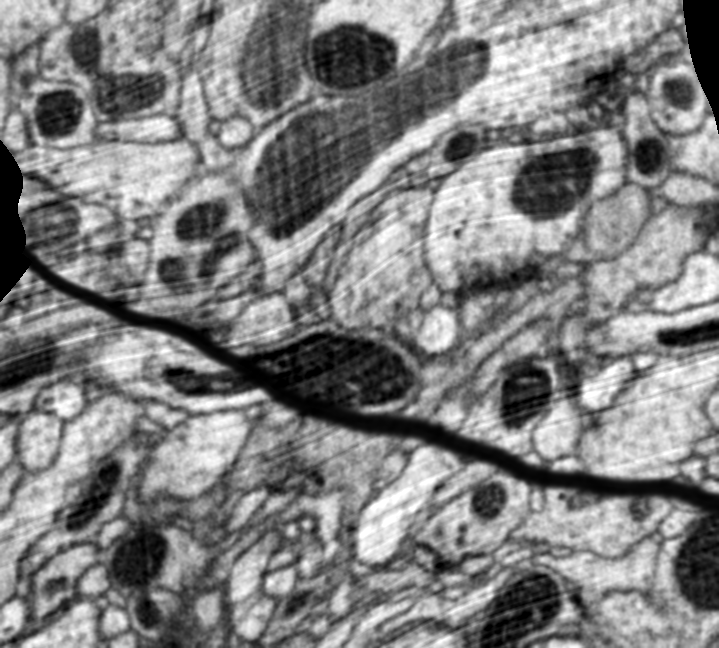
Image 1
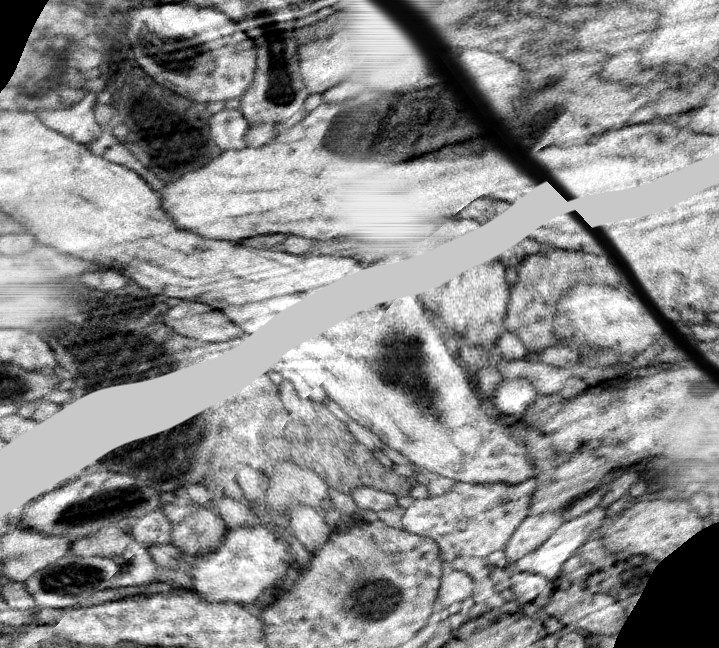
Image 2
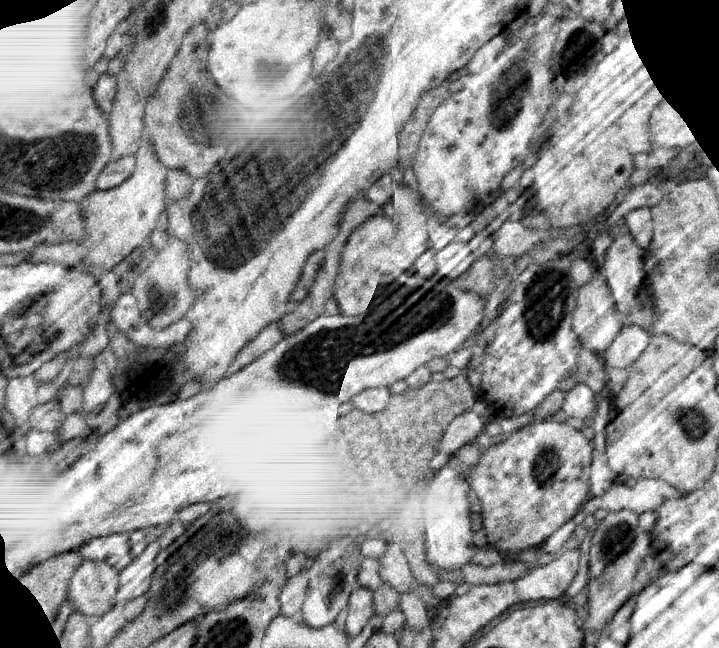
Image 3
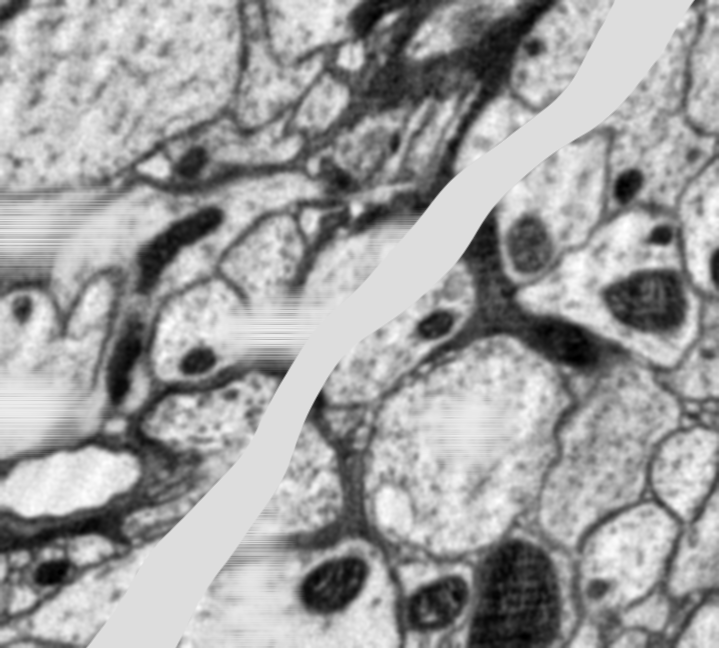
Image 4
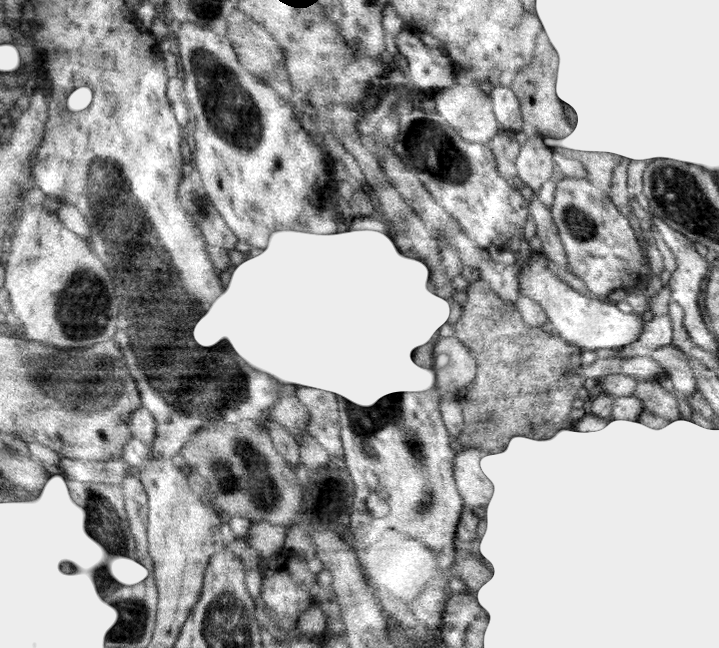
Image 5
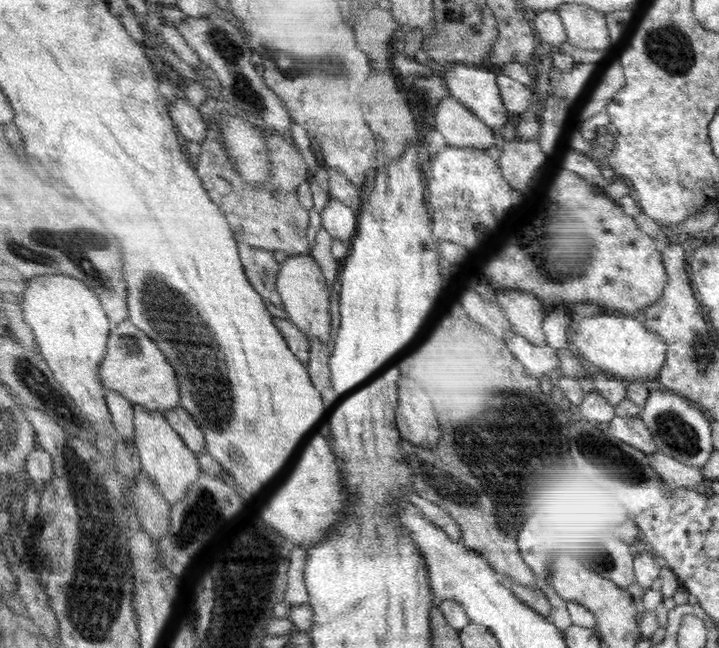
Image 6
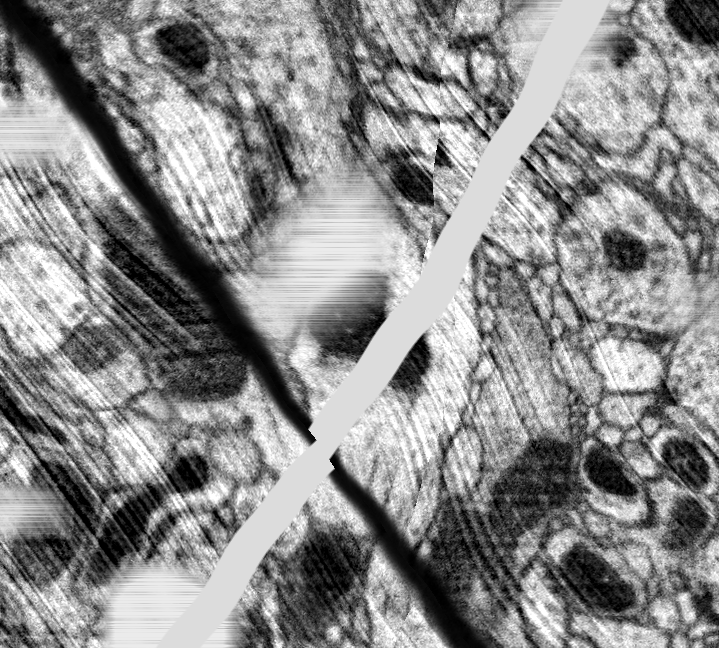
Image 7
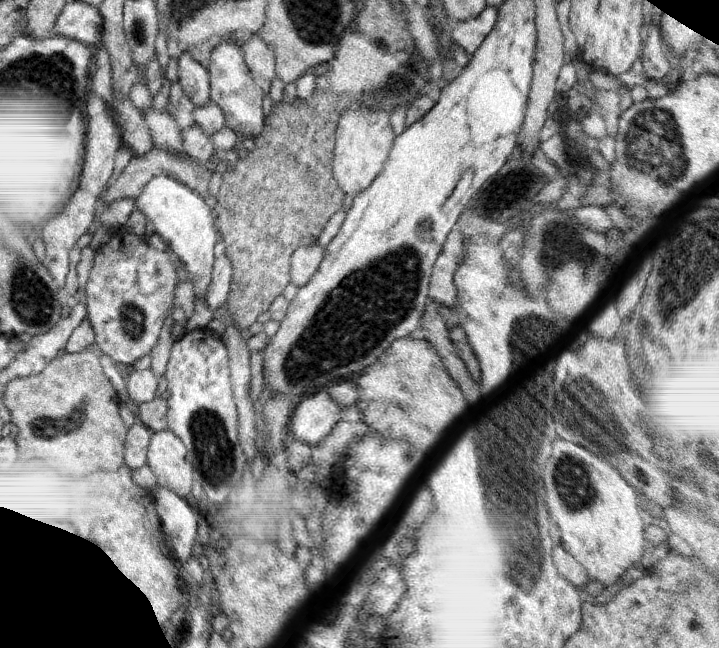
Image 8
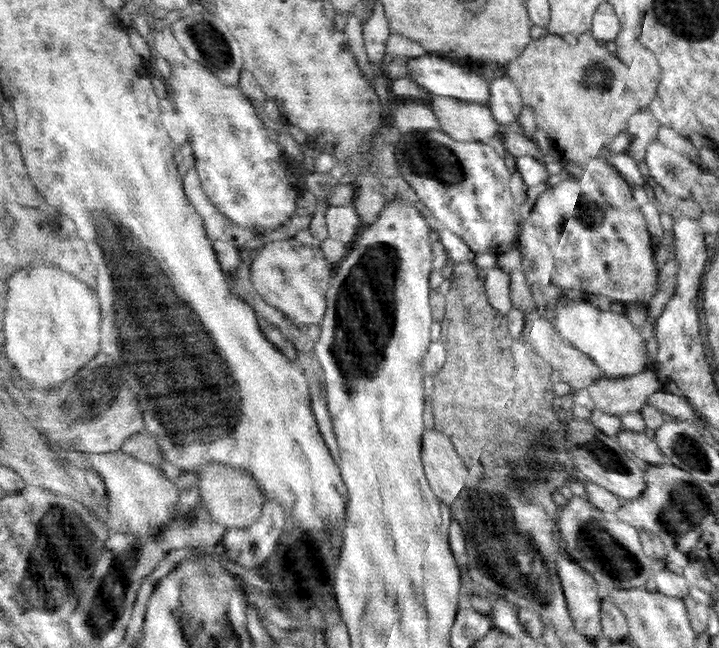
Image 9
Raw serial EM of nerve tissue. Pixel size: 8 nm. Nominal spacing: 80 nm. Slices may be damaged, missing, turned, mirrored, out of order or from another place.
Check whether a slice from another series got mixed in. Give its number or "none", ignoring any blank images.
4

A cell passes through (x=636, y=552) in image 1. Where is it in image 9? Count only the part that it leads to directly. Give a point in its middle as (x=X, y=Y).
(x=645, y=127)

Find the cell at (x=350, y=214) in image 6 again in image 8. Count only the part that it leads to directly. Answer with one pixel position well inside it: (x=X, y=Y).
(x=314, y=414)

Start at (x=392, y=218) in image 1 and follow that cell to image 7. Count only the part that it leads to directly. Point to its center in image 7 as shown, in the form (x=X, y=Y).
(x=248, y=299)

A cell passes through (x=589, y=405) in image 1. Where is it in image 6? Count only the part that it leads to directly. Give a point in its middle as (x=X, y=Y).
(x=480, y=89)

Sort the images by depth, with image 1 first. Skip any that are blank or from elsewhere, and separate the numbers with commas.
1, 5, 8, 3, 9, 7, 2, 6

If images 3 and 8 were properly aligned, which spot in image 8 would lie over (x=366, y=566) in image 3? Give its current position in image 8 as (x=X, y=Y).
(x=214, y=122)

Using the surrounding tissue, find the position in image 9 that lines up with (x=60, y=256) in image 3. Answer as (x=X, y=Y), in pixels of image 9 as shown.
(x=153, y=586)

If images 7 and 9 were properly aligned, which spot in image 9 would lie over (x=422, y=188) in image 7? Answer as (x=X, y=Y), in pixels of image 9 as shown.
(x=441, y=165)

